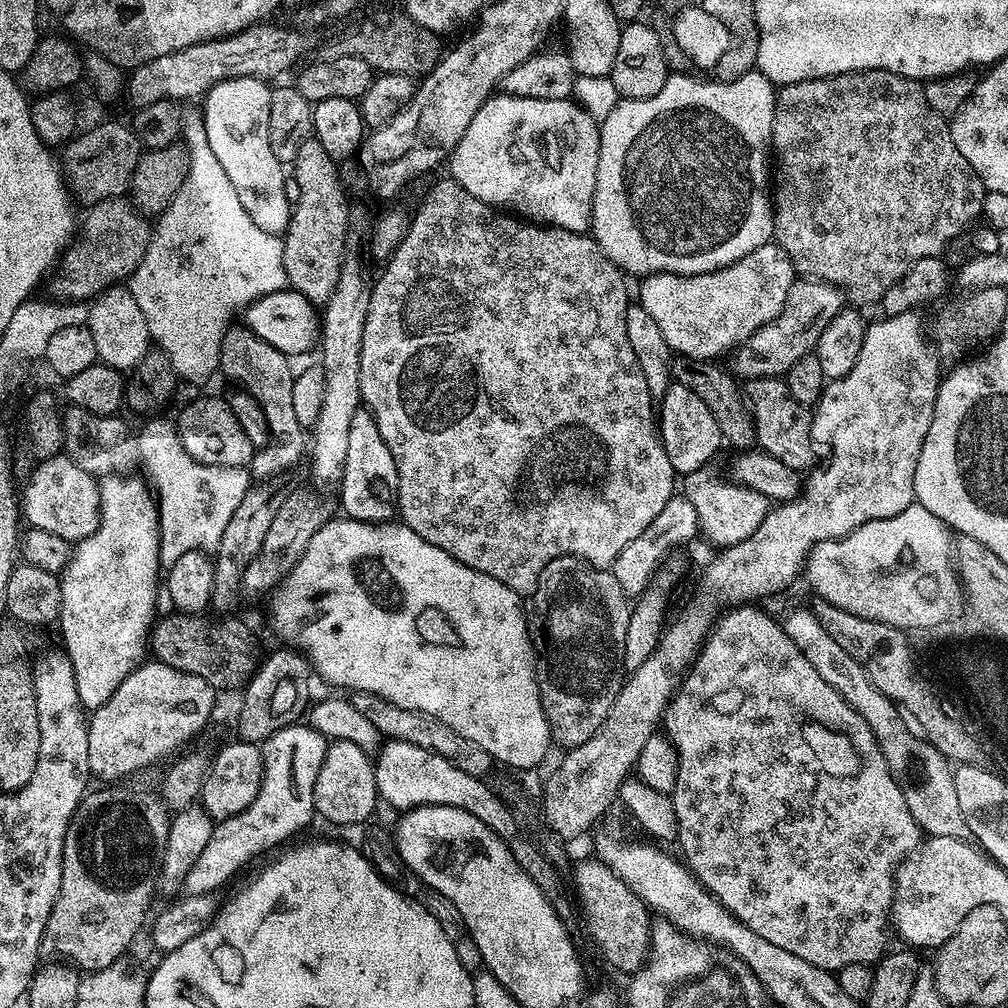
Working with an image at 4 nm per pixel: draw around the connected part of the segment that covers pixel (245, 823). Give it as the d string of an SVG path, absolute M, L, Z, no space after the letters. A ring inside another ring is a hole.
M293 722L263 741L264 777L258 798L238 814L219 821L210 842L186 877L189 896L215 893L231 876L236 876L255 856L279 846L314 820L314 782L324 761L329 741L304 722Z

